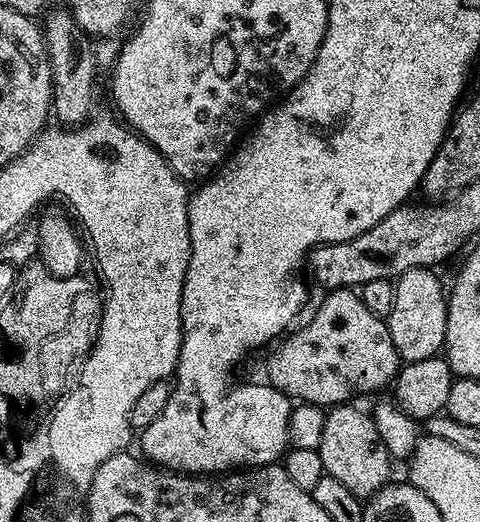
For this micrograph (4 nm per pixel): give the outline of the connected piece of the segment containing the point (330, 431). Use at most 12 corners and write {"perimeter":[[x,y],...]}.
{"perimeter":[[357,404],[326,413],[317,451],[326,474],[368,499],[391,459]]}

